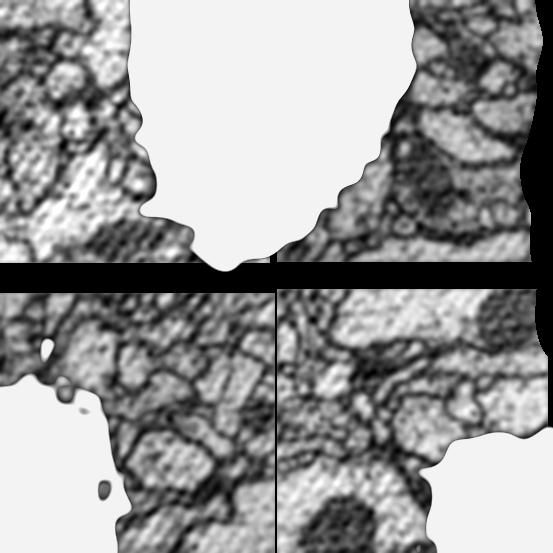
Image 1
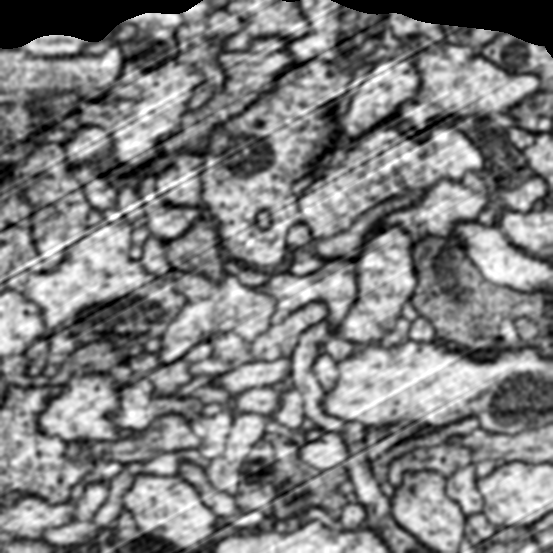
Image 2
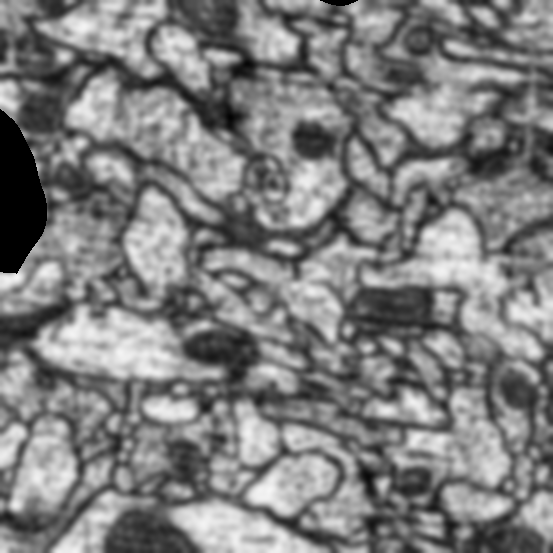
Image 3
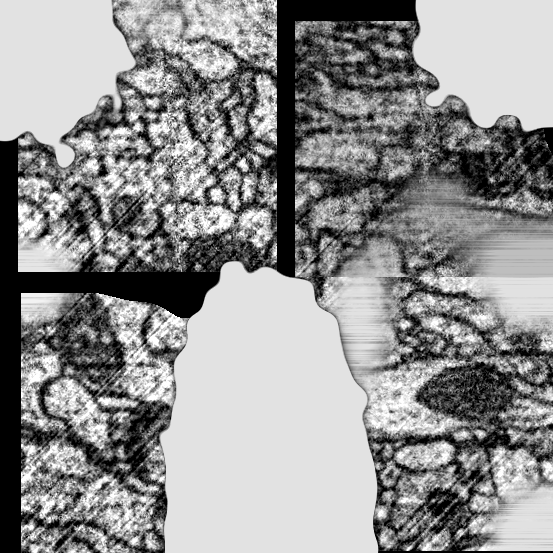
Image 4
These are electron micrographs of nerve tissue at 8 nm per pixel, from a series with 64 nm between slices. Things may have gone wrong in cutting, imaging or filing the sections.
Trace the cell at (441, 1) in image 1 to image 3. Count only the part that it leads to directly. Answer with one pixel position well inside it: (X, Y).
(118, 25)

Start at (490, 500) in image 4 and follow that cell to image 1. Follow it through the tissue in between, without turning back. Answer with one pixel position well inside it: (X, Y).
(266, 443)

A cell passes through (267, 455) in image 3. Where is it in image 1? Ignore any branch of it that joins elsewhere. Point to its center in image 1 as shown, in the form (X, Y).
(247, 373)

